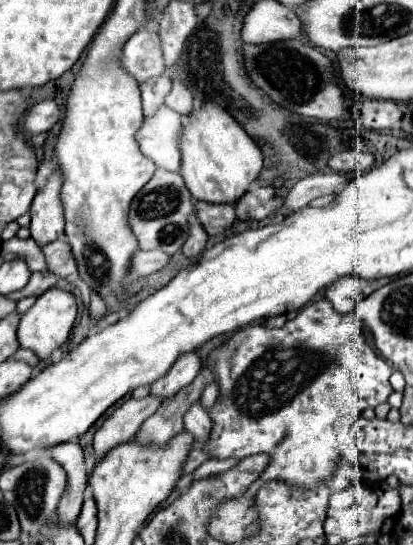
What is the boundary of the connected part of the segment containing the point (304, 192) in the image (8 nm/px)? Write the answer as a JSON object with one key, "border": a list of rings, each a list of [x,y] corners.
{"border":[[[329,170],[305,176],[289,190],[285,200],[287,208],[295,212],[305,208],[313,198],[319,198],[325,194],[339,194],[351,180],[353,180],[353,174],[337,174]]]}

